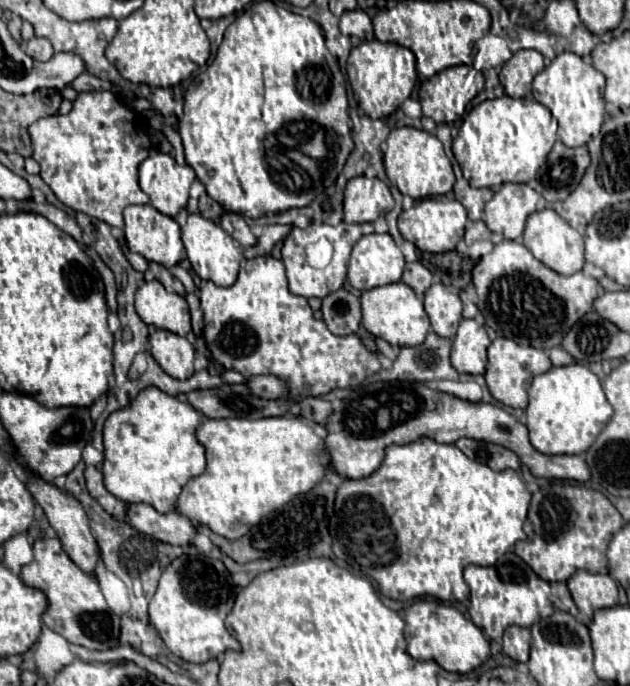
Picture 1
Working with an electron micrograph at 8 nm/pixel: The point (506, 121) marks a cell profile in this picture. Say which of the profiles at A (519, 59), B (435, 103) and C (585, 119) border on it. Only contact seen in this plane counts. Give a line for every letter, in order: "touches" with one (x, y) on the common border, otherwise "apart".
A: touches (517, 97)
B: touches (464, 113)
C: touches (548, 110)

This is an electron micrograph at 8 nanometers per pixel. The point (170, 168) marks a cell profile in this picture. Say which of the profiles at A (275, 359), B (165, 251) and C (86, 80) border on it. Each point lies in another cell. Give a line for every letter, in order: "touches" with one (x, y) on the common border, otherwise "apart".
A: apart
B: touches (160, 211)
C: apart

